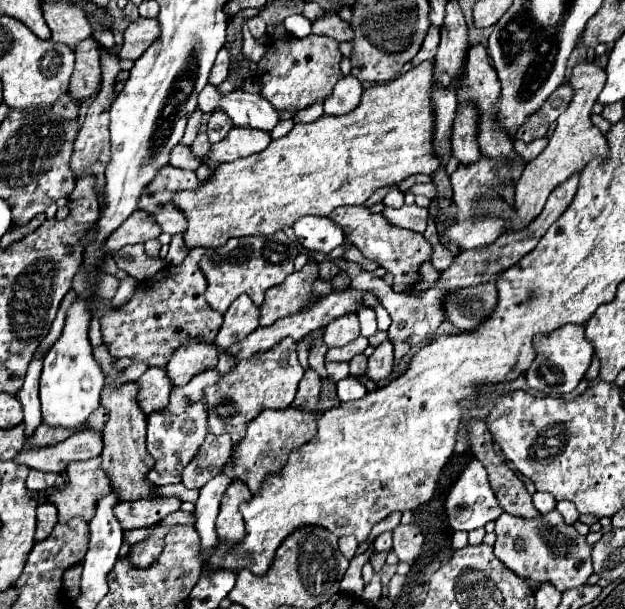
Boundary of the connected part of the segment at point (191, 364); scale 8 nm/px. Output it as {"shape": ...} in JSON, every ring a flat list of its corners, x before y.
{"shape":[[186,343,172,353,168,361,168,377,172,385,186,385,196,373,216,365,218,349,212,343]]}

